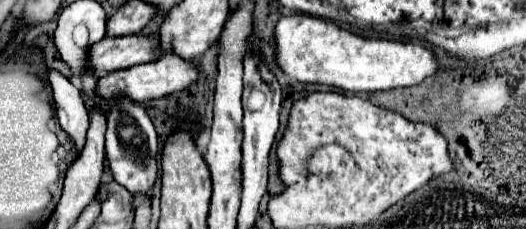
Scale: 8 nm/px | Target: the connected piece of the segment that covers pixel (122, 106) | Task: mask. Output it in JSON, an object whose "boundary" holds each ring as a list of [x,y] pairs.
{"boundary":[[[127,97],[113,101],[107,117],[107,135],[105,135],[105,153],[113,179],[119,185],[123,185],[131,195],[147,195],[157,181],[157,159],[155,159],[157,151],[159,151],[159,139],[145,107],[133,103]]]}

